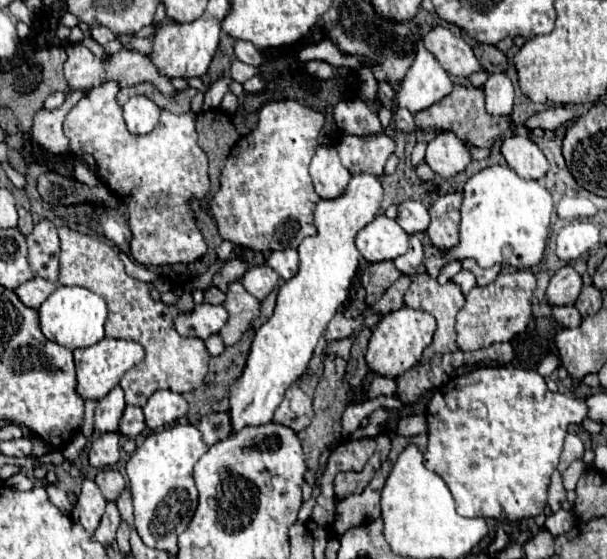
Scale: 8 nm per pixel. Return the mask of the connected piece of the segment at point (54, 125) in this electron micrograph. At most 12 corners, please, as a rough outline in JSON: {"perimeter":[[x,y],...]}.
{"perimeter":[[67,96],[53,111],[35,115],[33,139],[50,153],[65,153],[63,121],[84,96]]}

